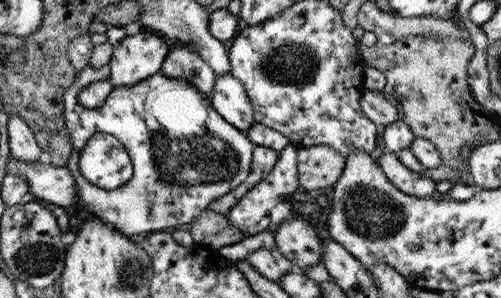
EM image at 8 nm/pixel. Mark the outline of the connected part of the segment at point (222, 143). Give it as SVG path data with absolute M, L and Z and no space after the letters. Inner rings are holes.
M88 64L86 69L75 72L74 82L65 90L62 100L64 126L72 141L72 152L67 158L66 168L74 177L77 203L84 206L88 212L96 214L96 217L108 222L126 236L159 231L170 226L178 228L180 225L188 225L190 221L194 221L194 217L208 208L212 200L227 194L246 178L250 170L254 144L245 132L228 124L212 108L209 96L200 92L188 81L182 81L180 78L171 79L158 73L144 78L134 86L111 86L112 89L104 97L102 105L98 107L86 108L80 105L76 99L78 92L94 82L107 80L108 74L107 65L100 69L93 69ZM96 132L105 132L114 136L122 144L132 163L132 178L118 188L98 188L84 179L78 171L78 156L86 140Z

